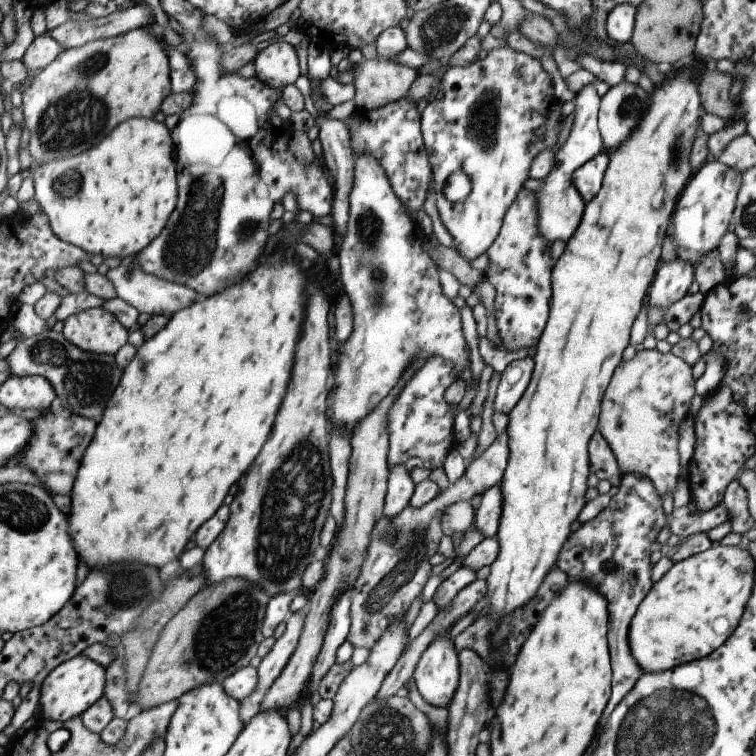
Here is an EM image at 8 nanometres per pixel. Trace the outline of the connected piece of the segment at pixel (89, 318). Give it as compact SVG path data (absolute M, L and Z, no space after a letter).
M103 307L72 314L58 327L73 346L102 355L114 355L129 336L129 331Z

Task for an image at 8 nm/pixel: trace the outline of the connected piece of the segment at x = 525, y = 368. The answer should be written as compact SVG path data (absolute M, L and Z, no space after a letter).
M533 359L512 360L502 371L493 401L493 411L508 414L521 398L533 368Z

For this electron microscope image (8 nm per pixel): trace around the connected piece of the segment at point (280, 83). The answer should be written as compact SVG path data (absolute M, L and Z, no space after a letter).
M275 40L257 52L253 60L254 77L272 89L293 85L299 76L297 53L292 45Z

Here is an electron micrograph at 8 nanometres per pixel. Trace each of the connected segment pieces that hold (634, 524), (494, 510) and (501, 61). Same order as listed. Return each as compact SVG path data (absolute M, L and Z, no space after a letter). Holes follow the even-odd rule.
M623 475L617 487L617 493L610 497L607 506L603 510L592 519L584 522L583 526L579 526L575 532L569 534L569 538L561 546L561 552L557 554L557 562L555 562L565 572L569 581L590 585L601 594L607 603L607 614L609 614L607 644L609 644L609 658L611 658L611 696L607 700L607 706L605 706L605 710L601 714L601 720L599 720L599 726L597 726L597 734L599 735L603 730L603 726L605 726L605 722L607 722L607 716L609 716L611 708L615 708L619 704L619 700L633 688L633 684L642 673L637 664L635 664L629 650L628 626L637 605L643 600L652 585L649 576L654 564L649 561L649 555L651 554L651 548L656 545L655 538L657 538L657 534L667 526L679 532L683 538L686 538L695 533L706 533L728 520L728 512L722 502L716 504L713 508L702 511L691 500L685 506L679 508L679 511L674 510L673 516L665 515L661 507L660 496L656 493L653 483L639 475Z
M495 483L482 492L479 506L474 512L474 528L483 534L484 538L495 536L499 512L501 512L501 488Z
M507 45L496 49L488 50L482 60L476 59L465 67L449 67L441 76L437 83L441 88L442 96L440 100L431 100L425 105L420 114L420 131L422 141L428 154L429 166L432 170L433 194L435 194L435 206L438 210L439 218L445 227L445 230L453 238L453 248L466 258L468 261L483 254L489 248L489 245L495 240L505 212L512 204L513 199L517 196L523 186L523 182L529 178L529 164L531 160L545 148L551 149L557 145L557 139L560 138L561 129L563 128L561 119L561 103L554 97L552 82L549 80L548 72L541 66L541 63L532 56L525 54L524 51L511 50ZM461 171L467 175L470 182L470 193L461 202L449 202L443 192L443 184L450 174Z

